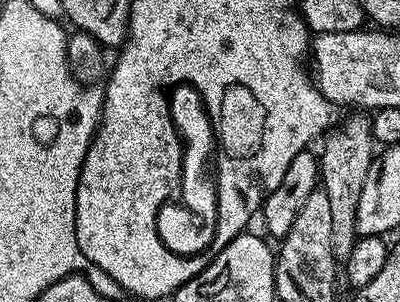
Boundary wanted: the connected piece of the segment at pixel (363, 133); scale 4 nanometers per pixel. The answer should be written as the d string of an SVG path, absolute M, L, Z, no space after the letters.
M351 112L342 119L338 128L332 129L322 139L323 154L318 155L321 189L329 196L333 219L333 256L346 260L355 247L357 224L357 200L361 200L361 188L365 188L365 176L377 154L377 143L372 134L372 119L363 112Z

